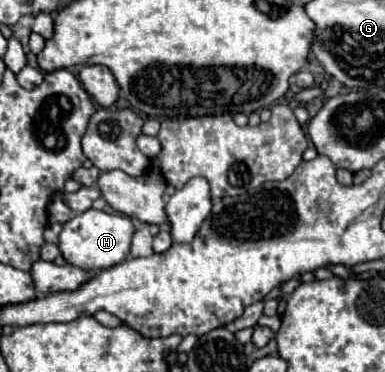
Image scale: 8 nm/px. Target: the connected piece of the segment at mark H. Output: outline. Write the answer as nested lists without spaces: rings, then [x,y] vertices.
[[[89,208],[87,212],[77,214],[67,224],[63,224],[63,232],[59,236],[59,250],[63,258],[73,266],[85,270],[107,270],[127,258],[133,232],[135,228],[131,224],[131,218]]]

